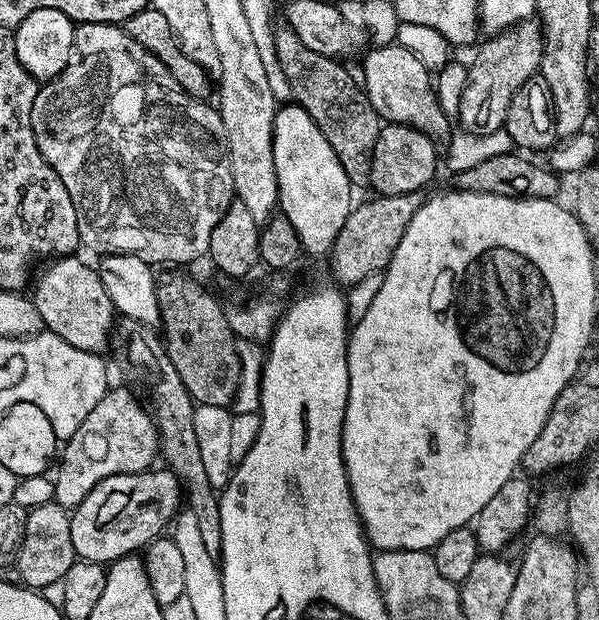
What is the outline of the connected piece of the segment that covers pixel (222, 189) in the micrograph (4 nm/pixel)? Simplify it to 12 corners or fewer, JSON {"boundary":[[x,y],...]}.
{"boundary":[[123,25],[34,100],[80,241],[204,258],[236,189],[215,105]]}

